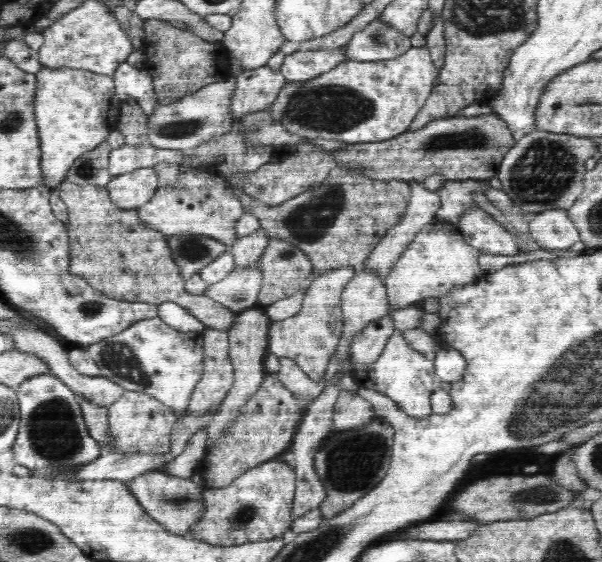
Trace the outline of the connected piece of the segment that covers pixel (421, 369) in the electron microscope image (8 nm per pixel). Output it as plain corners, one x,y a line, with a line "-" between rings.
397,329
389,336
384,350
373,365
367,371
362,371
361,375
357,374
356,381
359,386
374,389
389,397
401,412
413,419
433,414
431,395
442,387
442,380
435,374
434,360
411,348
402,331

